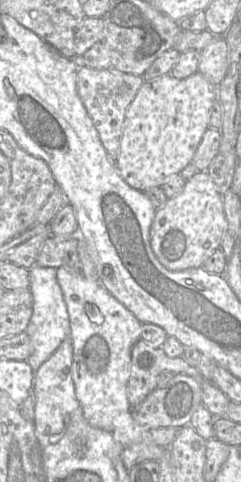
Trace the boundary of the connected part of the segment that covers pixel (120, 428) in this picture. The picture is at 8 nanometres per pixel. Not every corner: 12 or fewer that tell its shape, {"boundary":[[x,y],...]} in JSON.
{"boundary":[[59,267],[75,394],[124,447],[170,447],[128,399],[143,323],[81,271]]}

